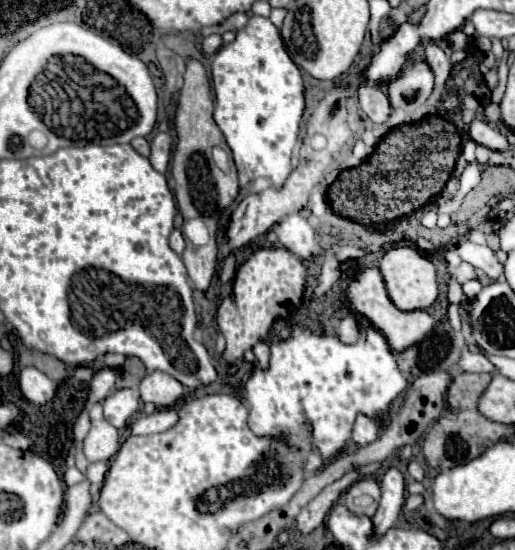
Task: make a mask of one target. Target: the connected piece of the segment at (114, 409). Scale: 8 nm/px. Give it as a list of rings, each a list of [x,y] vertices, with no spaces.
[[[117,390],[115,394],[109,394],[103,402],[105,420],[113,424],[117,430],[123,430],[127,426],[129,416],[133,416],[137,408],[139,408],[139,402],[133,390]]]

